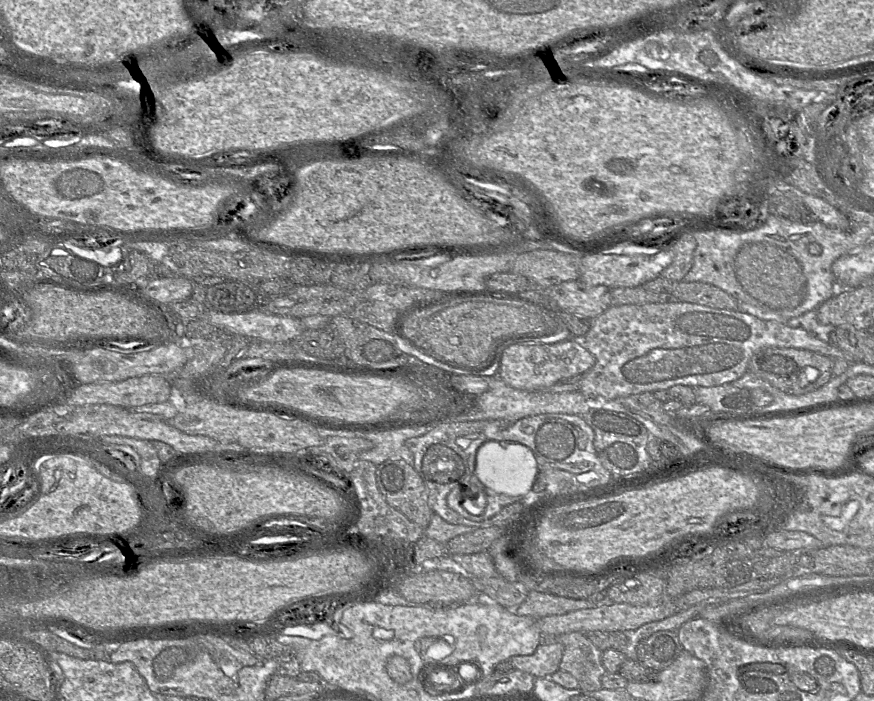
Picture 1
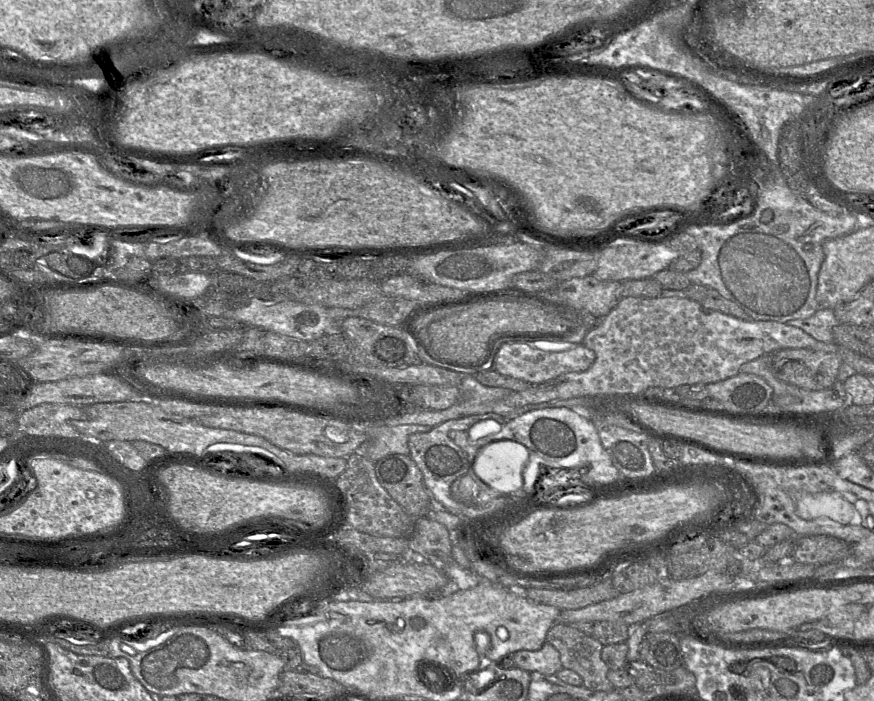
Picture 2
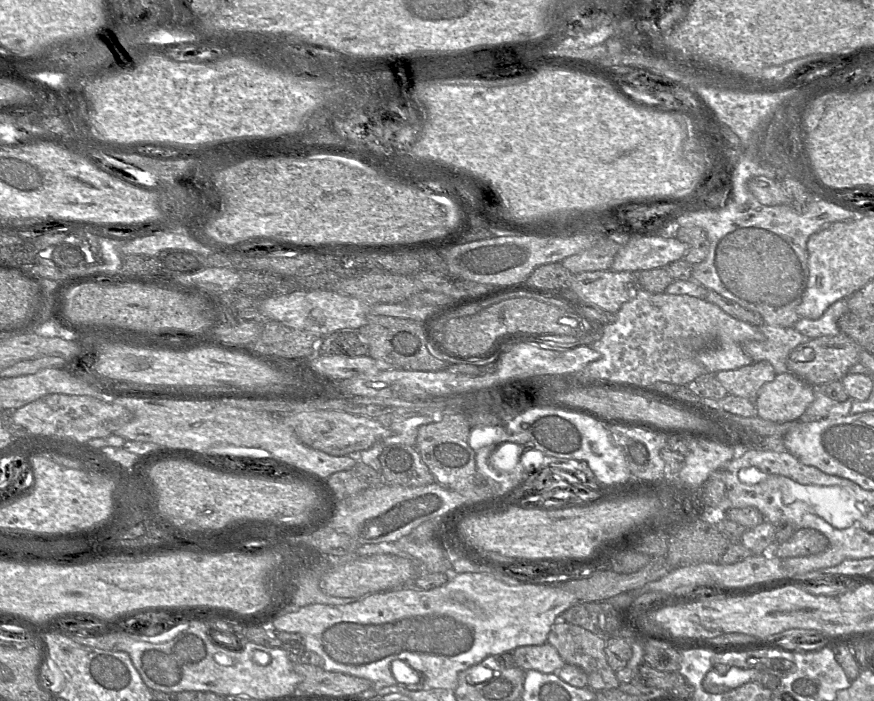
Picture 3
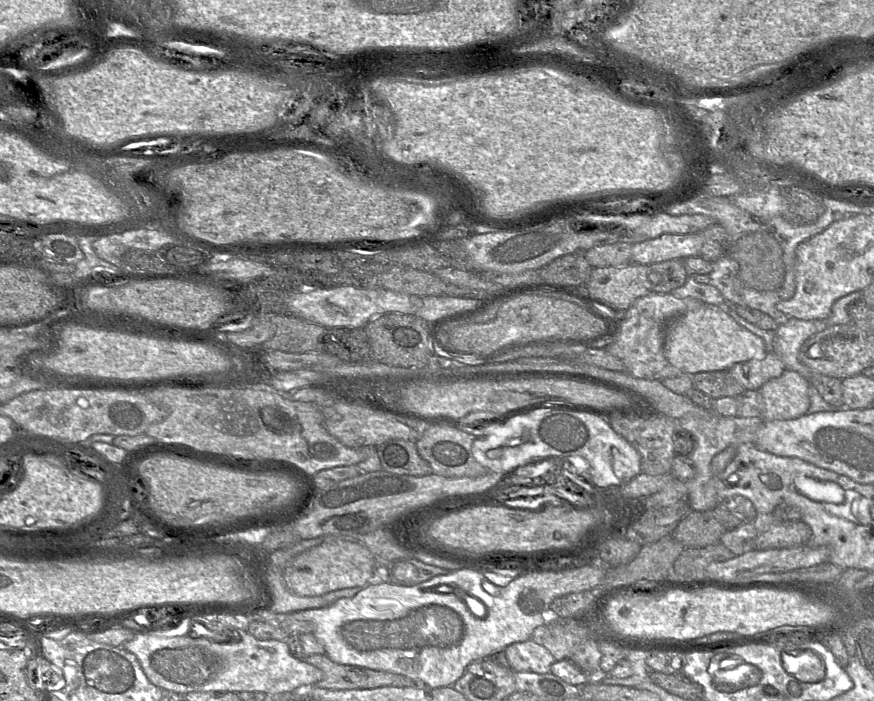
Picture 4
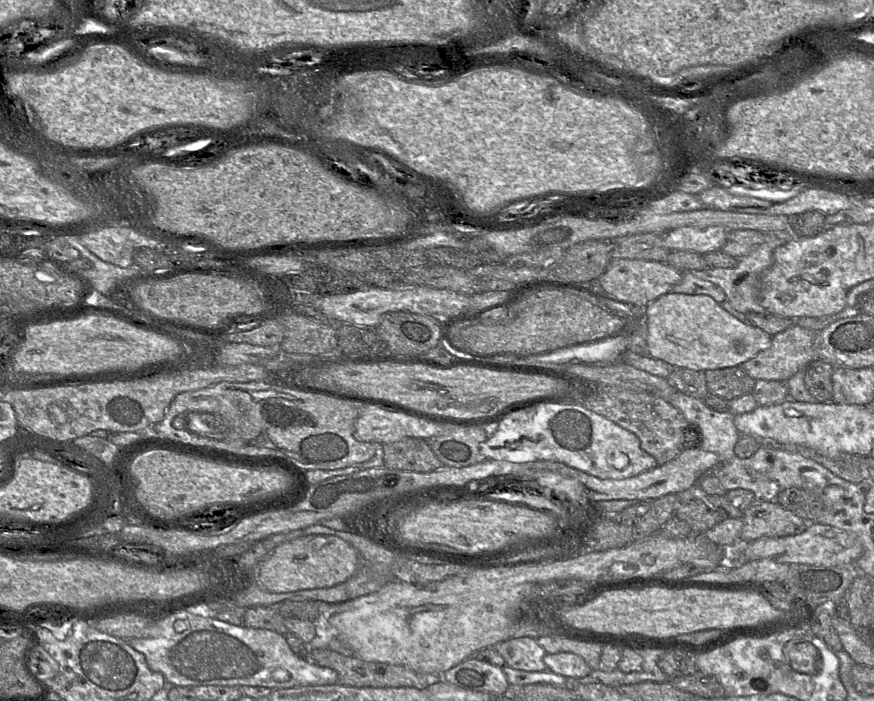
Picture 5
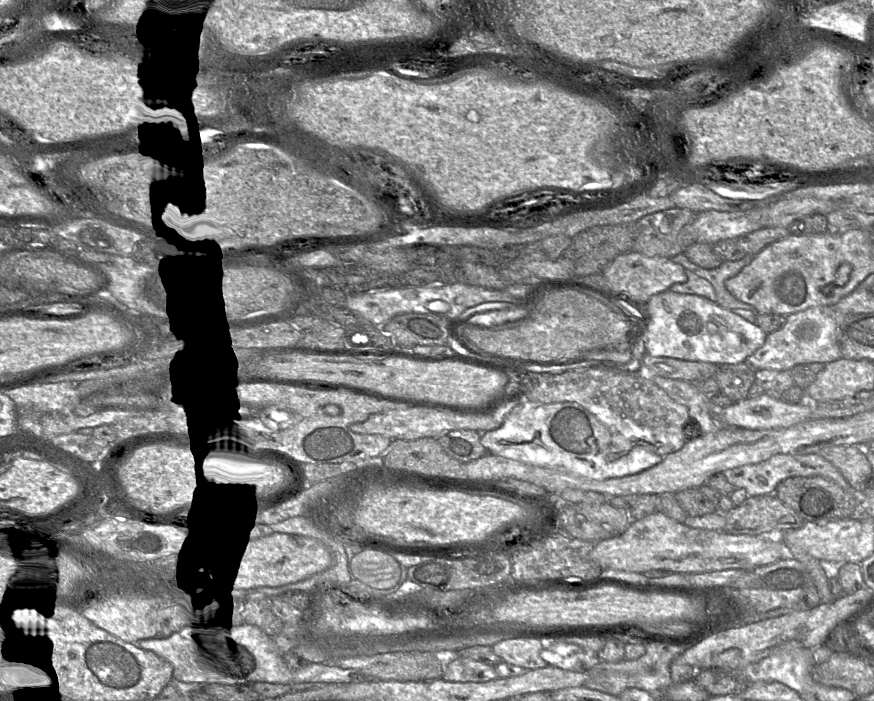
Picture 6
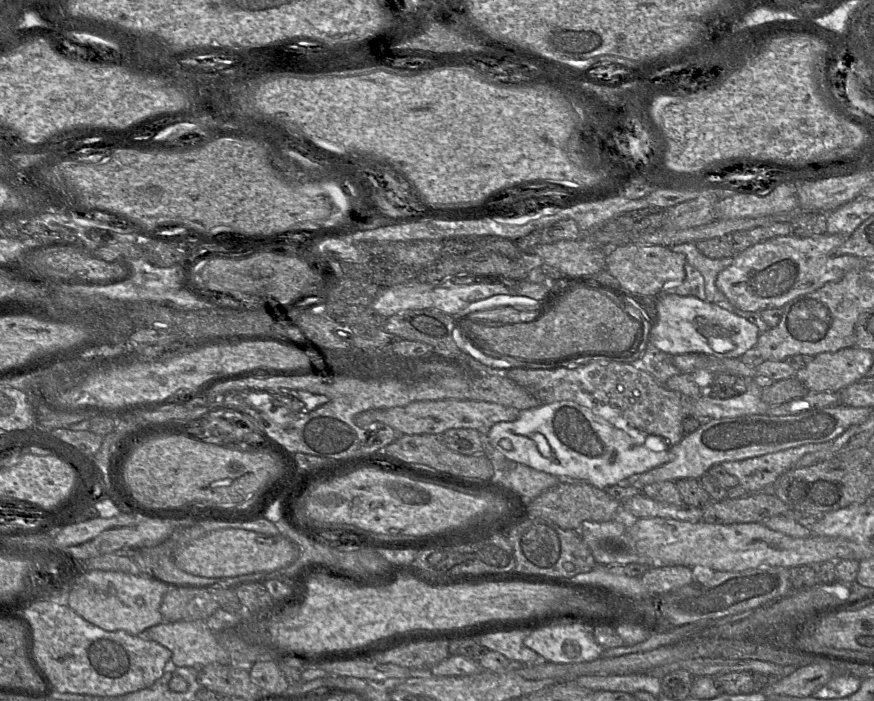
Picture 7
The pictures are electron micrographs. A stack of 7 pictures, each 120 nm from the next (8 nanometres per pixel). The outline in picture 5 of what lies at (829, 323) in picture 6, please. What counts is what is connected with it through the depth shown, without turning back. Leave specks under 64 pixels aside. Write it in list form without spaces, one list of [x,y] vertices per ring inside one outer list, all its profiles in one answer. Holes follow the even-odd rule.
[[[795,322],[786,330],[772,336],[771,346],[768,349],[759,352],[740,366],[754,380],[762,379],[786,382],[800,369],[817,360],[815,339],[818,332],[801,327]]]

